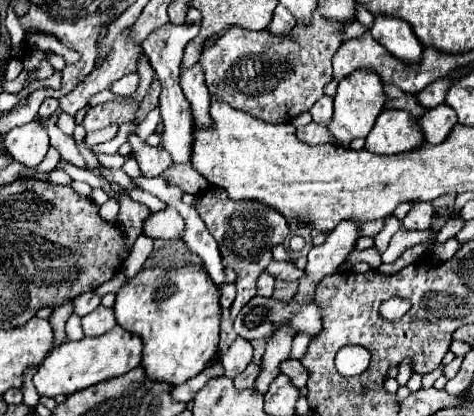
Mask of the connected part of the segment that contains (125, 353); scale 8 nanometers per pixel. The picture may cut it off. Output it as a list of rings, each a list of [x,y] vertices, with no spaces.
[[[115,326],[113,330],[101,334],[99,338],[63,342],[57,348],[53,348],[51,354],[45,358],[45,362],[39,366],[39,370],[35,372],[33,384],[39,392],[39,396],[51,396],[51,398],[57,394],[69,396],[77,390],[123,376],[125,372],[137,368],[141,364],[141,352],[143,352],[141,338],[137,334],[123,330],[121,326]]]

